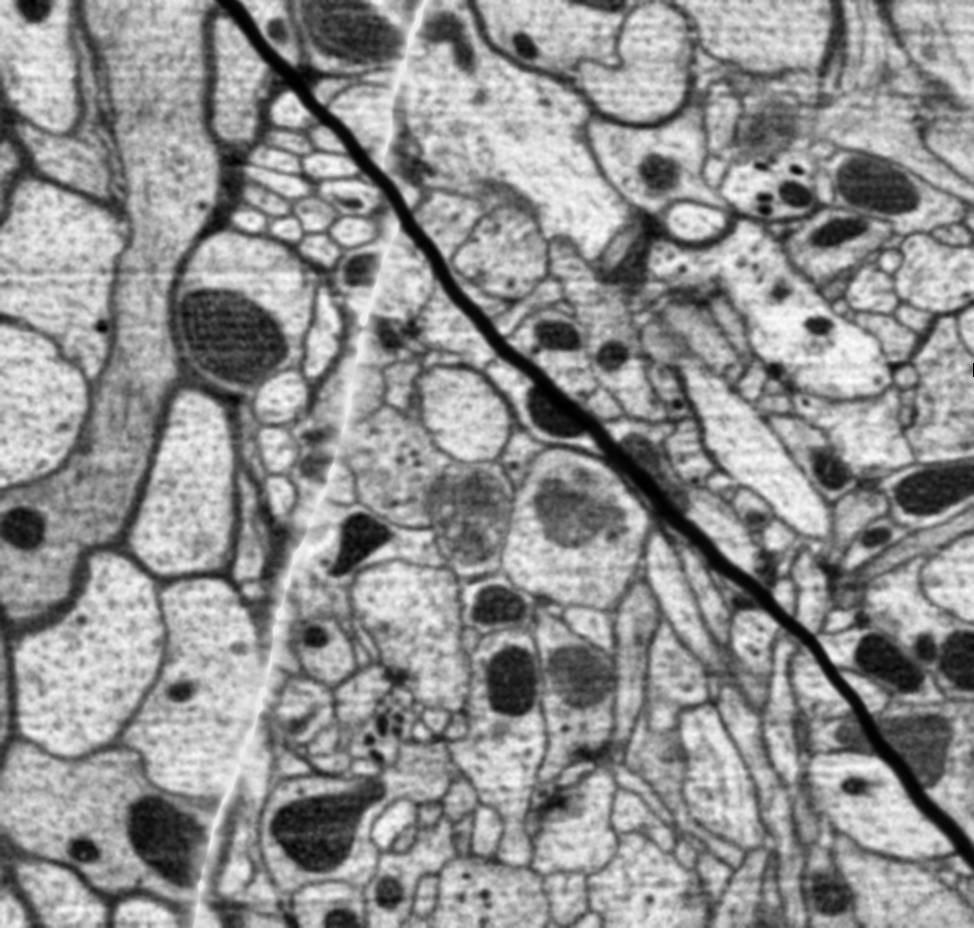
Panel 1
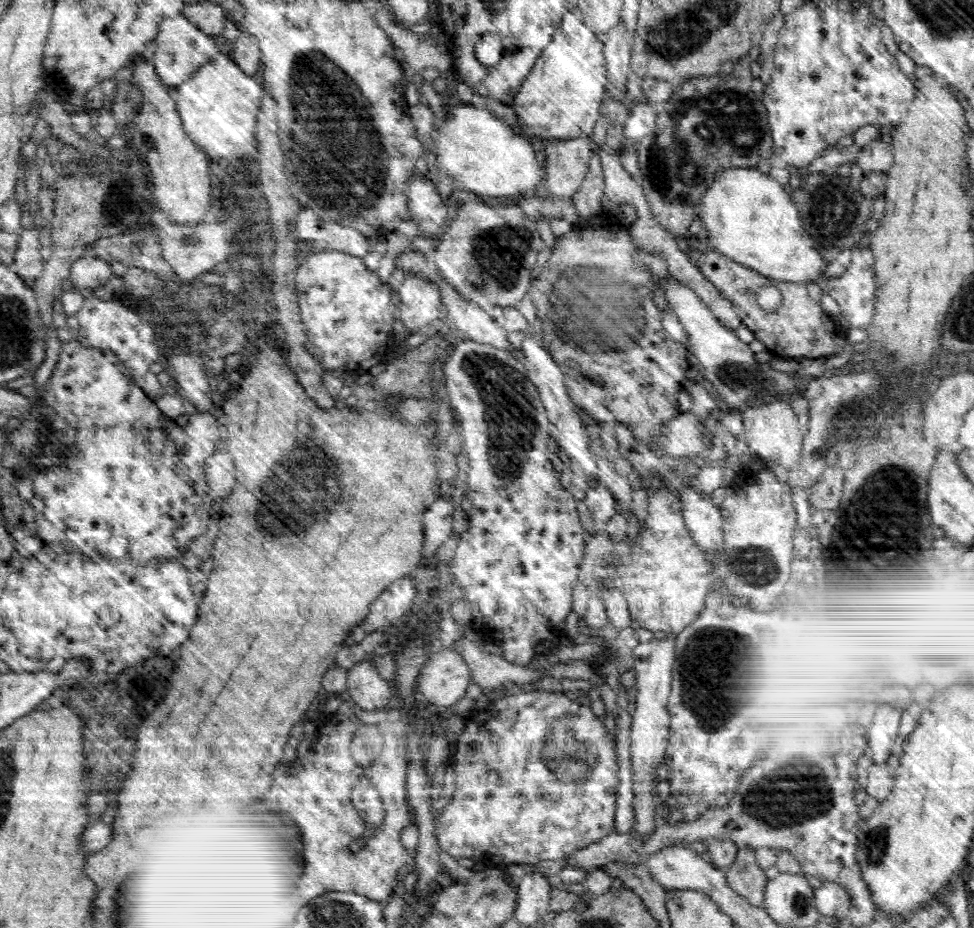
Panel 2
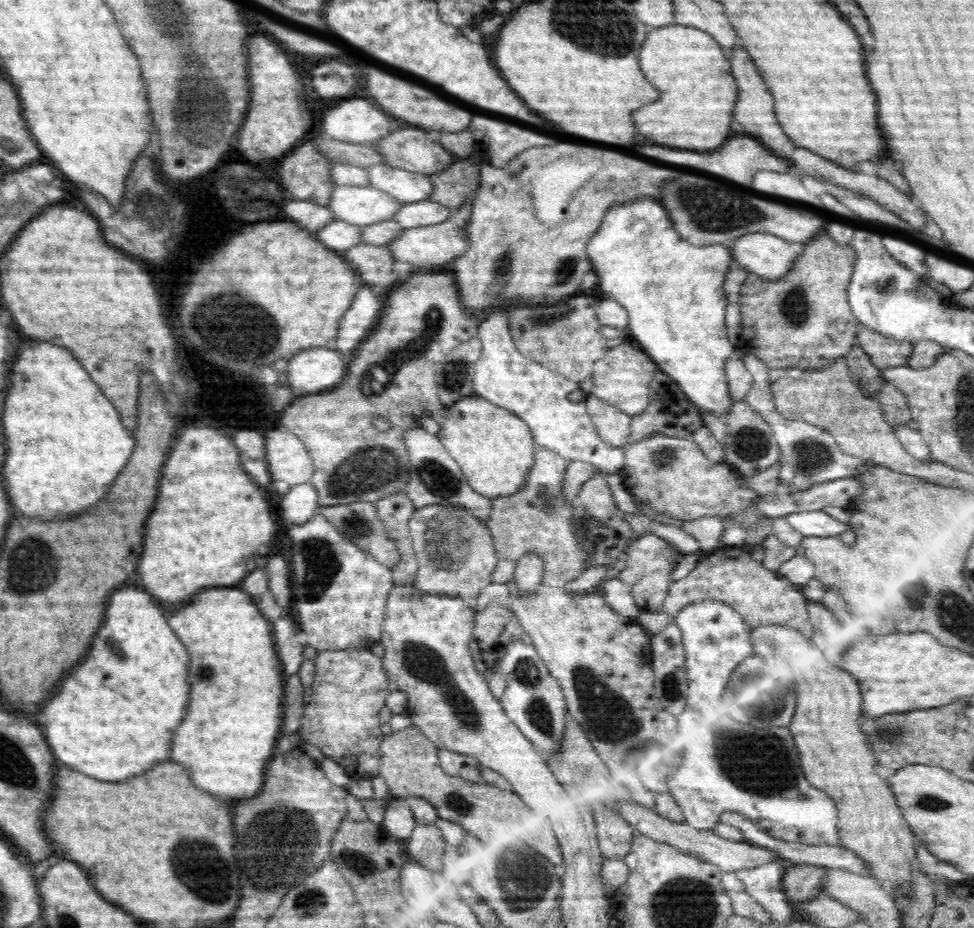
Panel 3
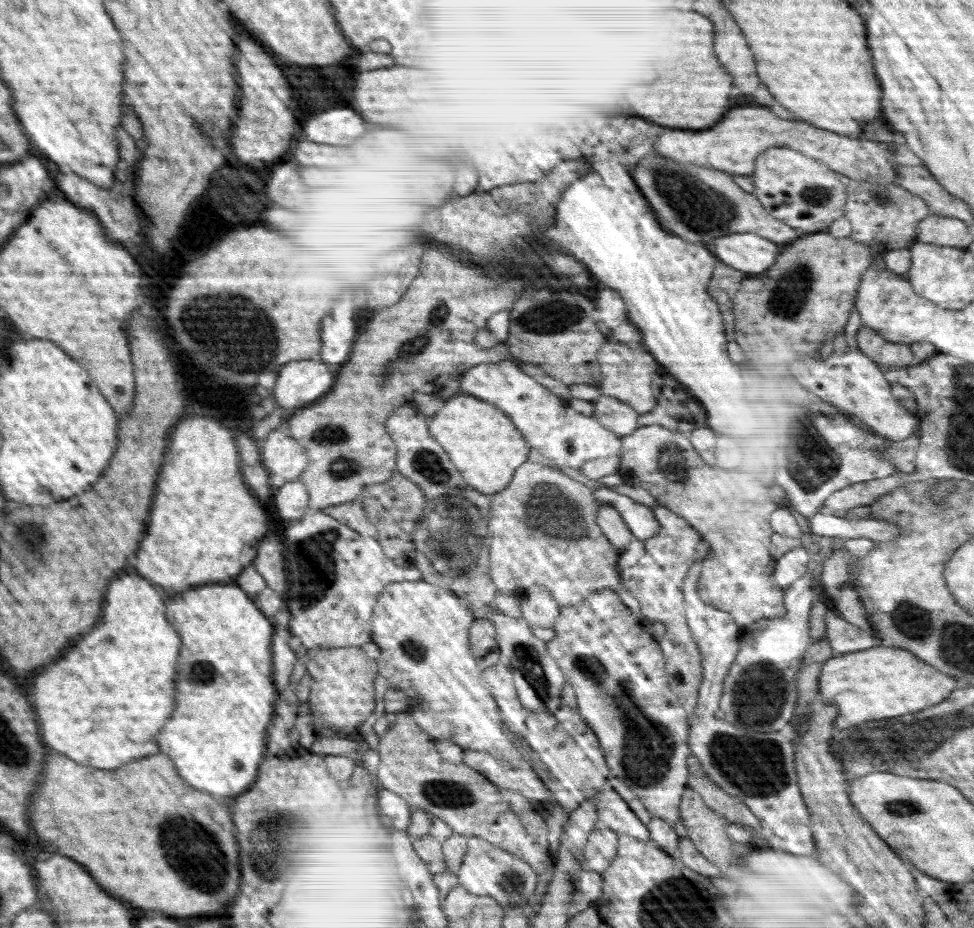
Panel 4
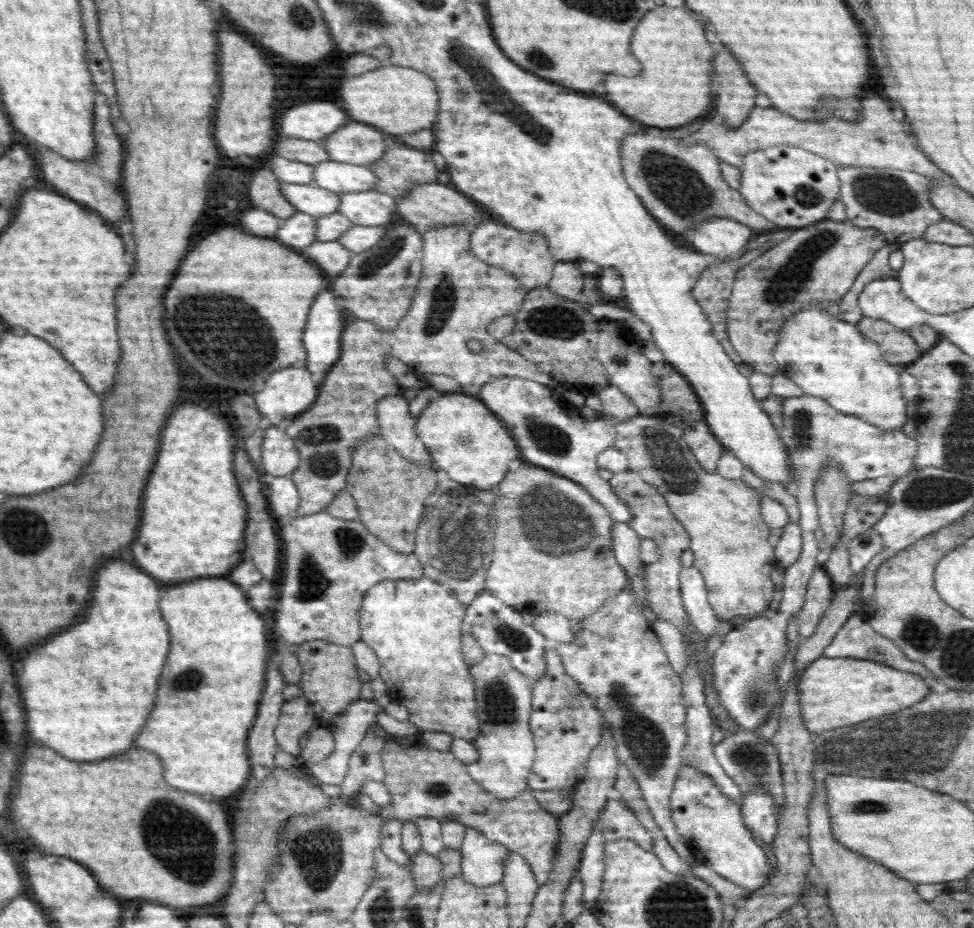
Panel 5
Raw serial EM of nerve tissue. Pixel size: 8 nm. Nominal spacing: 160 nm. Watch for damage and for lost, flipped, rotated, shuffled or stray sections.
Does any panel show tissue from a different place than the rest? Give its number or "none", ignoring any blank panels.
2

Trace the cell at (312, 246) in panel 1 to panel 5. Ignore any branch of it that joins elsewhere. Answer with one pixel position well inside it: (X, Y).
(332, 257)

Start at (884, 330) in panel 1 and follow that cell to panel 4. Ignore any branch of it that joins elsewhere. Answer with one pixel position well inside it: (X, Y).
(886, 355)

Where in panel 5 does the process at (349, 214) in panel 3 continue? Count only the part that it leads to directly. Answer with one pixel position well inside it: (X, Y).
(308, 199)

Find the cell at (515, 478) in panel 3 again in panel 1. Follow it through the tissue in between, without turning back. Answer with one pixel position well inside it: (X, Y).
(467, 417)

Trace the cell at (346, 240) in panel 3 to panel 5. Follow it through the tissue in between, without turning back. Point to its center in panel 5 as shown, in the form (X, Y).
(299, 232)

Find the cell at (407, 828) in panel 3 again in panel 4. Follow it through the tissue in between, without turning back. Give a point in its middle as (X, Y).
(389, 803)

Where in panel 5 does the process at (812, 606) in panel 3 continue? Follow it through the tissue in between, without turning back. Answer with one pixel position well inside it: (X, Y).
(857, 640)

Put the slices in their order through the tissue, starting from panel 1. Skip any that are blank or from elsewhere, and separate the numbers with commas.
1, 5, 4, 3

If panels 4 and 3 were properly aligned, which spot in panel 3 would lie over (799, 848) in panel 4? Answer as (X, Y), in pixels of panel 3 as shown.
(807, 841)

